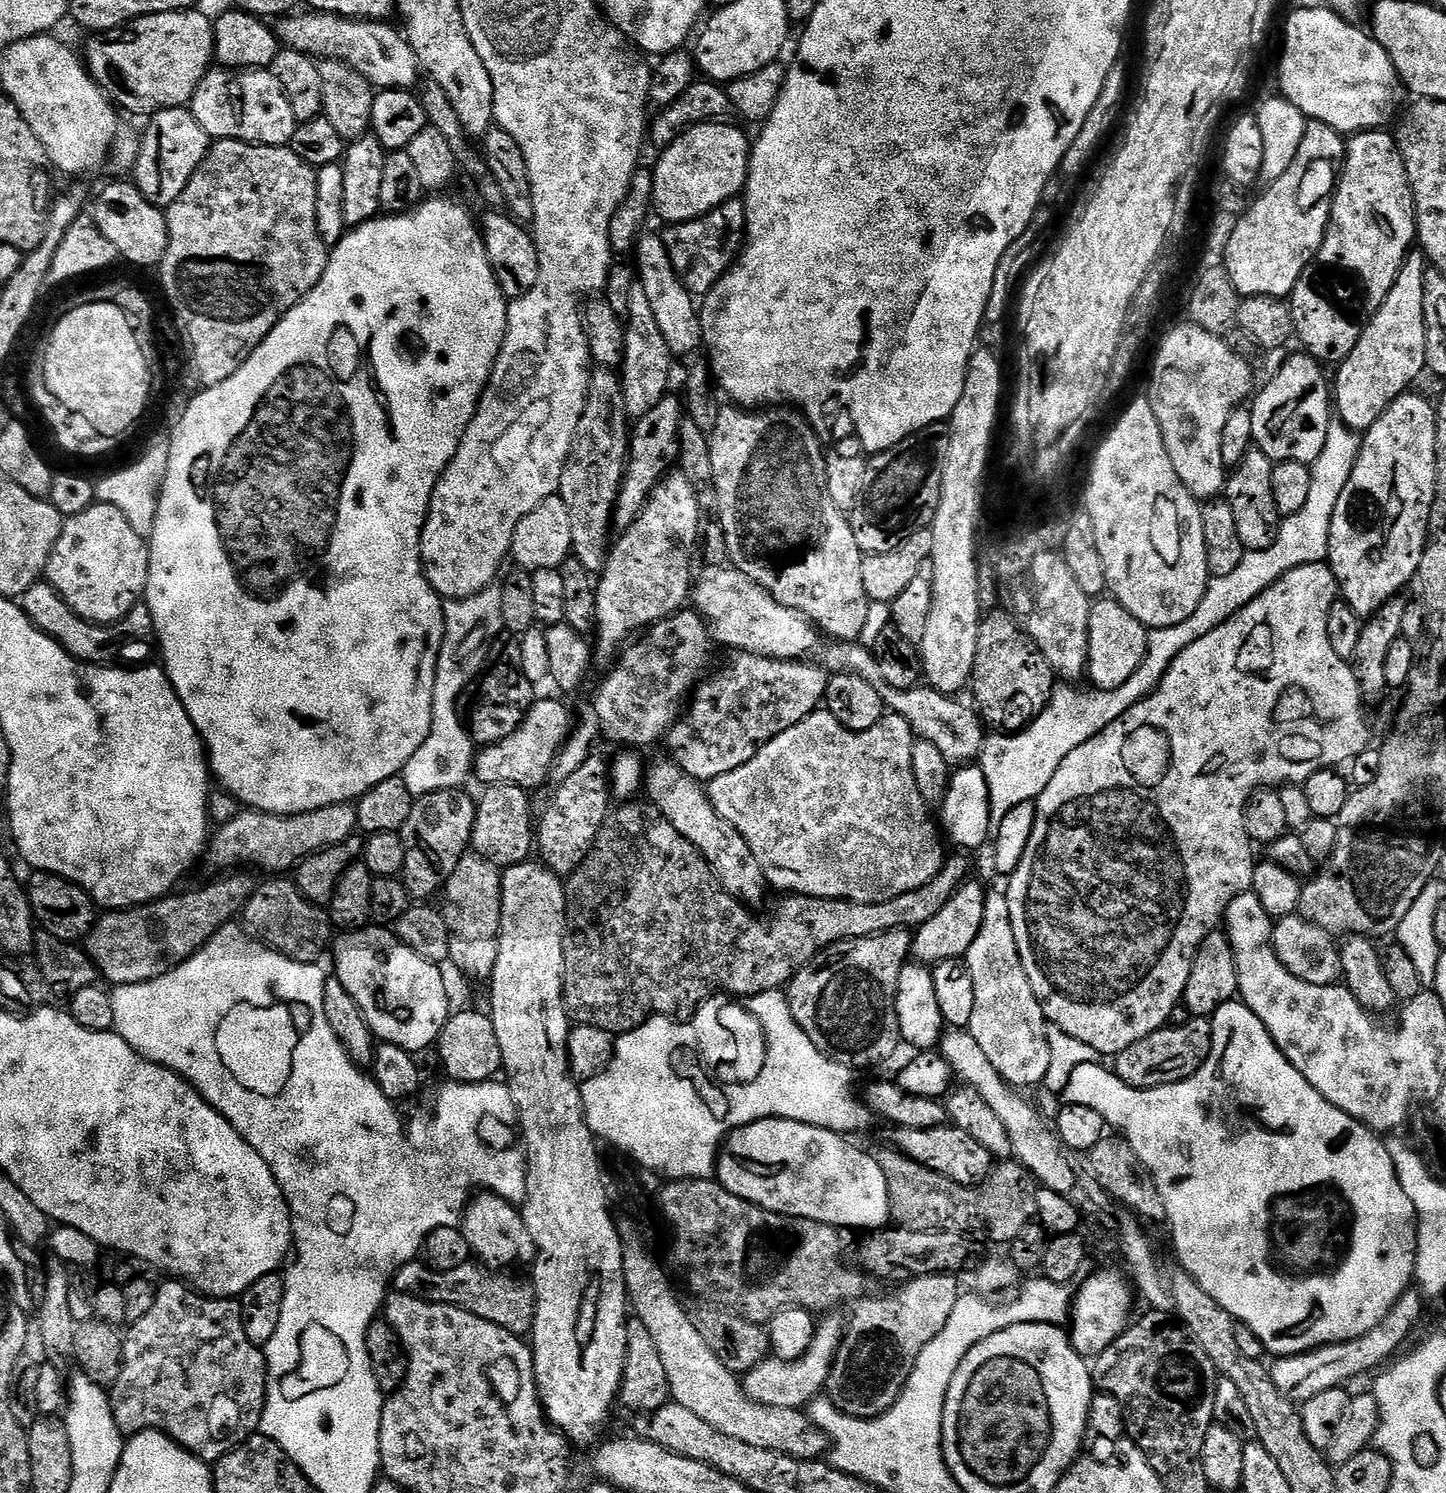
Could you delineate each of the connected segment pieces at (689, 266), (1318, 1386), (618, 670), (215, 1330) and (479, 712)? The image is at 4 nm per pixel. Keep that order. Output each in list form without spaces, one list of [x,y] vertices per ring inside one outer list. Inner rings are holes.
[[[743,199],[728,200],[704,216],[686,222],[667,225],[663,229],[666,254],[670,254],[670,266],[678,274],[682,286],[694,298],[703,298],[727,274],[744,243]]]
[[[1409,1290],[1401,1294],[1398,1302],[1390,1310],[1390,1314],[1386,1314],[1386,1318],[1382,1318],[1382,1322],[1378,1322],[1378,1326],[1374,1326],[1374,1330],[1370,1330],[1366,1334],[1362,1334],[1353,1340],[1344,1340],[1341,1344],[1324,1344],[1321,1348],[1313,1348],[1310,1352],[1300,1352],[1296,1356],[1281,1356],[1275,1361],[1276,1365],[1271,1365],[1272,1381],[1274,1386],[1278,1386],[1278,1390],[1293,1402],[1303,1402],[1314,1398],[1314,1394],[1322,1394],[1322,1390],[1330,1390],[1331,1388],[1339,1388],[1347,1385],[1347,1380],[1356,1380],[1359,1376],[1364,1376],[1367,1372],[1375,1373],[1381,1369],[1392,1357],[1394,1352],[1399,1353],[1404,1343],[1408,1340],[1408,1335],[1416,1328],[1416,1323],[1420,1320],[1420,1315],[1424,1312],[1425,1297],[1419,1291]]]
[[[690,608],[681,609],[672,616],[668,616],[664,620],[660,620],[658,623],[653,624],[648,631],[645,631],[640,637],[637,637],[634,644],[629,643],[617,657],[616,662],[618,666],[613,670],[612,674],[608,675],[602,683],[599,684],[598,688],[594,692],[594,714],[598,723],[599,731],[601,735],[604,735],[612,742],[616,744],[622,744],[624,748],[639,748],[638,746],[648,746],[654,743],[656,740],[660,741],[667,735],[669,728],[676,723],[681,715],[683,709],[683,702],[687,699],[687,696],[691,693],[691,690],[695,687],[695,684],[701,679],[702,673],[706,666],[710,662],[712,656],[712,648],[714,649],[714,641],[711,637],[711,631],[705,621],[701,618],[696,611]]]
[[[168,1278],[165,1279],[165,1284],[162,1283],[156,1289],[156,1297],[154,1298],[154,1306],[149,1310],[149,1312],[144,1315],[143,1318],[138,1318],[129,1328],[128,1334],[123,1337],[124,1343],[124,1361],[121,1366],[121,1373],[118,1375],[116,1381],[110,1385],[110,1399],[112,1402],[112,1413],[114,1414],[114,1422],[118,1422],[118,1430],[124,1433],[125,1437],[131,1438],[137,1436],[140,1432],[163,1432],[164,1435],[169,1436],[175,1444],[180,1445],[187,1452],[191,1452],[193,1456],[197,1456],[198,1459],[205,1462],[215,1462],[220,1460],[228,1452],[233,1452],[238,1445],[245,1444],[247,1440],[259,1429],[260,1419],[264,1413],[264,1404],[268,1400],[268,1362],[265,1353],[262,1351],[261,1345],[250,1342],[250,1338],[246,1338],[246,1326],[242,1326],[242,1310],[240,1309],[239,1299],[236,1298],[213,1298],[210,1296],[205,1296],[195,1290],[193,1290],[185,1281],[179,1278]]]
[[[504,638],[508,640],[496,640],[492,644],[492,649],[486,654],[488,662],[484,671],[477,676],[477,684],[469,697],[467,705],[462,706],[465,726],[468,729],[468,736],[472,740],[473,745],[487,746],[502,742],[502,738],[510,738],[510,734],[514,734],[514,730],[518,730],[518,726],[526,718],[526,714],[532,709],[534,703],[534,686],[526,678],[526,674],[520,669],[518,663],[520,659],[520,649],[517,641],[512,638]]]

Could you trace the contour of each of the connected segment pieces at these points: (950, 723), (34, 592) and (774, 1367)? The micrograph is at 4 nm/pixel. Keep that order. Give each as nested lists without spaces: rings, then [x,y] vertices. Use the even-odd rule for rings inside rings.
[[[832,642],[829,645],[824,652],[824,660],[822,659],[823,667],[832,674],[849,672],[875,684],[884,700],[885,709],[889,713],[906,718],[906,722],[919,739],[934,742],[934,746],[938,746],[939,753],[942,754],[942,758],[946,758],[949,766],[964,766],[979,757],[980,748],[984,744],[986,728],[979,715],[971,707],[968,709],[966,705],[956,701],[959,699],[927,686],[917,686],[901,692],[894,690],[885,680],[880,679],[880,671],[872,656],[871,647],[864,645],[863,648],[863,643]]]
[[[38,582],[34,586],[30,586],[30,590],[26,590],[26,594],[18,597],[18,603],[20,609],[26,614],[26,618],[30,618],[30,622],[34,622],[34,626],[38,626],[38,630],[45,632],[51,640],[58,642],[73,658],[81,660],[83,664],[112,666],[117,662],[132,662],[135,661],[132,660],[135,656],[143,654],[144,648],[153,647],[156,644],[154,618],[150,614],[147,603],[144,602],[134,605],[130,614],[123,616],[116,624],[91,624],[88,620],[83,620],[78,614],[74,614],[74,610],[70,610],[70,606],[66,606],[63,598],[47,582]]]
[[[840,1314],[825,1315],[817,1323],[816,1334],[810,1342],[806,1354],[802,1354],[802,1358],[797,1360],[769,1358],[763,1360],[758,1366],[754,1366],[754,1370],[747,1372],[742,1380],[745,1394],[755,1404],[807,1409],[808,1405],[825,1391],[832,1362],[844,1337],[845,1317],[836,1315]]]

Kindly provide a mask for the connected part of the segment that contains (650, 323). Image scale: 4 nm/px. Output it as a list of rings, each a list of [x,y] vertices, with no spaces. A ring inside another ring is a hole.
[[[639,286],[633,287],[630,294],[630,306],[624,324],[624,363],[619,373],[620,386],[624,391],[624,411],[629,417],[639,418],[646,415],[663,396],[669,395],[668,371],[672,368],[674,357],[658,330],[658,322],[650,311],[646,294]]]

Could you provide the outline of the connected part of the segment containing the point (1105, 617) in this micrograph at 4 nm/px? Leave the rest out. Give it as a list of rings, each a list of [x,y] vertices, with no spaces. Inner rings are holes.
[[[1111,598],[1092,600],[1090,610],[1090,628],[1088,634],[1088,670],[1087,679],[1092,679],[1091,687],[1097,692],[1113,692],[1118,690],[1134,675],[1134,670],[1142,666],[1142,658],[1146,658],[1149,629],[1144,627],[1126,606],[1122,606]]]

